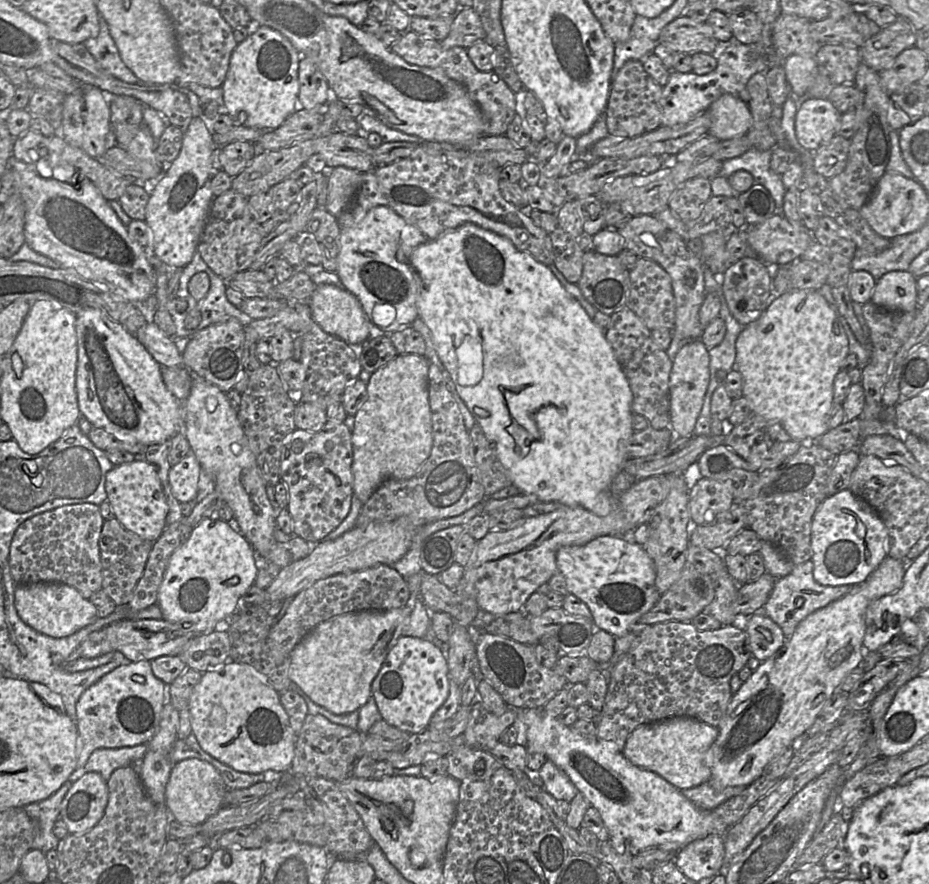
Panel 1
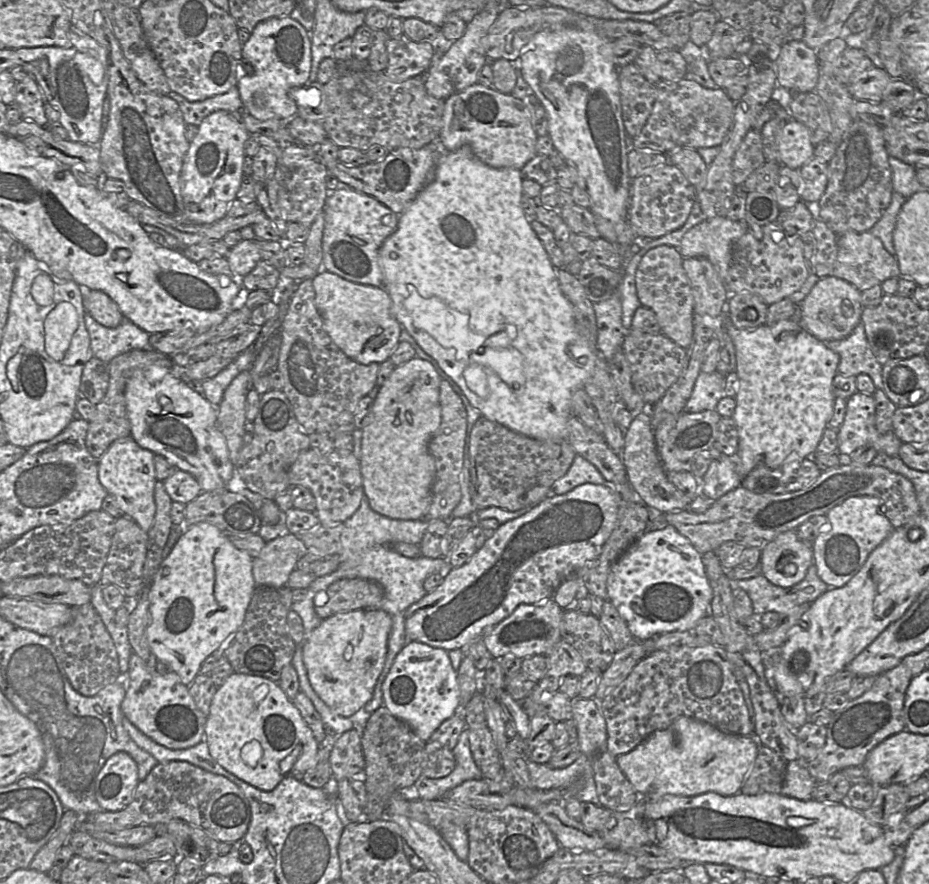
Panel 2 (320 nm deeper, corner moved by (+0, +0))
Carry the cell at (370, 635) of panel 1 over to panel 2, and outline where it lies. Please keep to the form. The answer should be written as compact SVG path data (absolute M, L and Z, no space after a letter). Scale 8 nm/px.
M381 609L340 612L324 619L302 643L310 684L337 715L351 717L372 698L386 660L391 627L391 616Z

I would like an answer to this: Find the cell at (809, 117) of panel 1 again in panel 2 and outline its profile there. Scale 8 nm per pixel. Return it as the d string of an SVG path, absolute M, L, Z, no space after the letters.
M793 118L786 120L779 141L780 163L799 170L815 157L814 149L808 128Z

